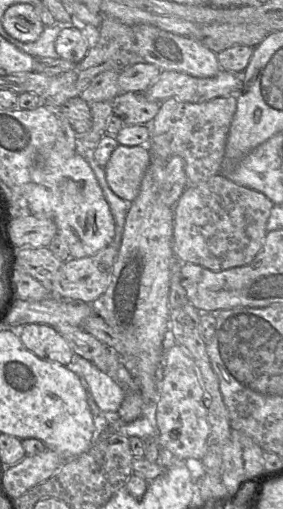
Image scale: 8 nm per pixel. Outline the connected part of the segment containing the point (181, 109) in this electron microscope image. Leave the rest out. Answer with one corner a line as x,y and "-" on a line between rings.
235,95
215,98
203,103
181,102
174,98
160,101
160,108
150,124
151,137
147,144
153,157
169,160
172,156
180,156
185,163
185,174
188,185
205,182
224,169
224,155
230,125
236,112
237,98

